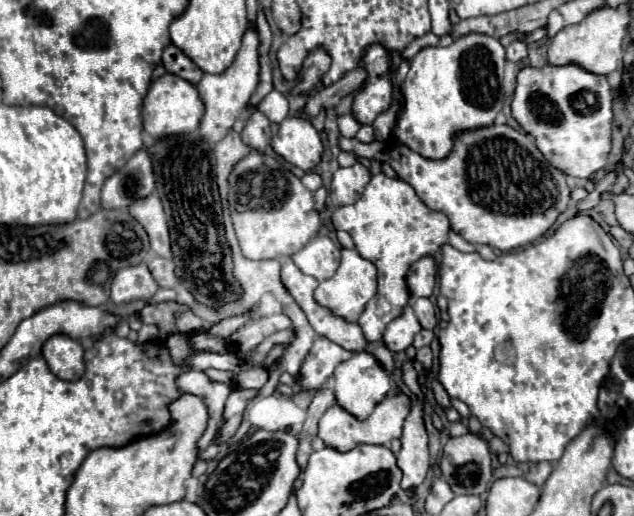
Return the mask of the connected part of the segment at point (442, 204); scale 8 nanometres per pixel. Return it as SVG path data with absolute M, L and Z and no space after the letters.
M492 124L488 128L462 132L456 138L452 154L444 160L426 160L396 142L386 142L386 150L390 154L388 164L398 172L398 176L402 176L402 180L416 190L418 198L426 206L446 214L452 230L470 244L488 244L490 248L502 252L530 244L540 238L570 204L570 188L566 184L566 174L554 168L542 156L530 134L518 132L510 126Z

